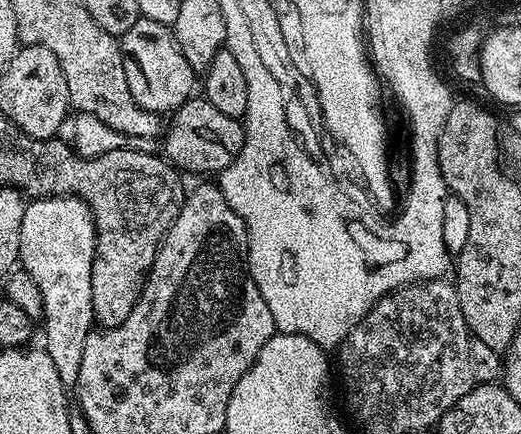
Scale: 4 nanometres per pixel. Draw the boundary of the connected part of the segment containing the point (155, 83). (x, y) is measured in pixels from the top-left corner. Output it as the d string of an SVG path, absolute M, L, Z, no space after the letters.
M139 16L138 21L132 23L132 27L128 27L128 31L122 34L120 44L124 79L128 79L128 91L132 91L132 99L136 99L140 107L159 115L170 115L195 96L196 71L190 66L188 59L180 55L180 47L171 26Z

